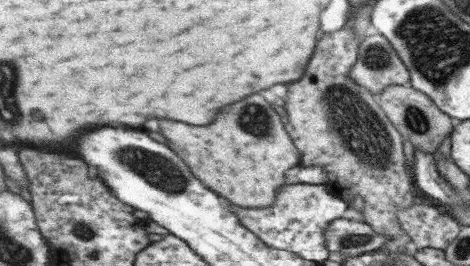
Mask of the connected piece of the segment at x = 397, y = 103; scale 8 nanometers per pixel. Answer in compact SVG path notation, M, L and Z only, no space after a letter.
M388 85L375 96L377 105L386 114L391 125L402 133L403 140L407 138L414 150L423 153L434 153L445 137L448 137L453 129L451 118L445 115L423 93L413 89L409 85Z

